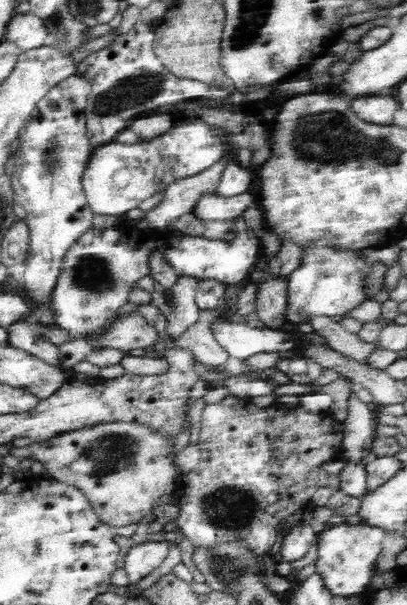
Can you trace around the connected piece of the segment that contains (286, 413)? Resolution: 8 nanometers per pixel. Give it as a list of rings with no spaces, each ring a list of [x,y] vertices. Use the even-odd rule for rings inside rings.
[[[230,394],[228,397],[221,399],[221,402],[205,404],[202,410],[201,427],[197,445],[201,449],[201,460],[199,464],[187,472],[180,474],[177,482],[177,492],[179,499],[177,502],[183,508],[180,508],[180,515],[176,519],[179,528],[179,534],[187,534],[191,538],[192,544],[197,547],[212,548],[217,543],[230,543],[231,541],[241,541],[253,555],[259,557],[268,557],[271,548],[275,544],[277,538],[277,526],[281,520],[285,520],[287,516],[291,516],[297,510],[306,508],[311,497],[321,486],[326,486],[328,474],[324,471],[324,464],[340,457],[341,444],[343,440],[343,424],[344,421],[338,421],[332,417],[329,408],[320,413],[311,413],[305,411],[301,405],[297,405],[294,409],[289,409],[287,405],[276,402],[271,406],[259,408],[251,402],[243,402],[240,397]]]

